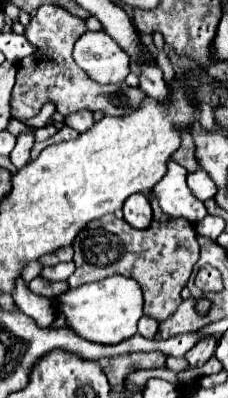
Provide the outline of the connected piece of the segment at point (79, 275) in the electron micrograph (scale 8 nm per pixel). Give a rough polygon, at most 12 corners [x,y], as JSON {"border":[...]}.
{"border":[[104,215],[74,239],[70,287],[132,277],[156,321],[198,261],[194,225]]}

